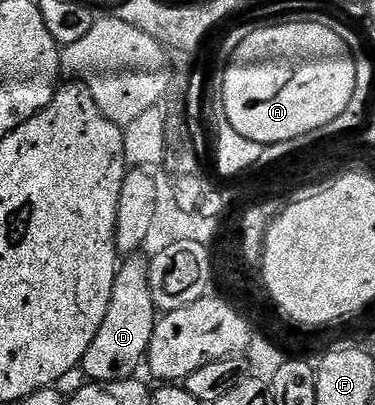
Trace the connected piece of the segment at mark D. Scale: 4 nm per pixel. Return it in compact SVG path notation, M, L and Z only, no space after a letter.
M130 255L118 266L118 274L112 283L112 299L108 303L108 315L104 315L104 323L100 323L100 331L96 331L96 339L92 339L92 347L84 355L80 366L81 372L86 372L91 382L128 381L135 376L139 368L143 368L146 352L150 349L150 340L154 334L156 310L152 299L150 286L150 262L142 255Z

